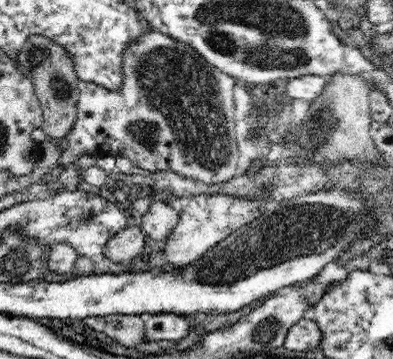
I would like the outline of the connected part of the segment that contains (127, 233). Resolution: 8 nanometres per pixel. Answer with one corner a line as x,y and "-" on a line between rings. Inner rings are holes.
128,226
114,234
106,244
105,254
112,261
122,264
129,264
133,258
144,253
146,246
146,233
142,232
141,227

